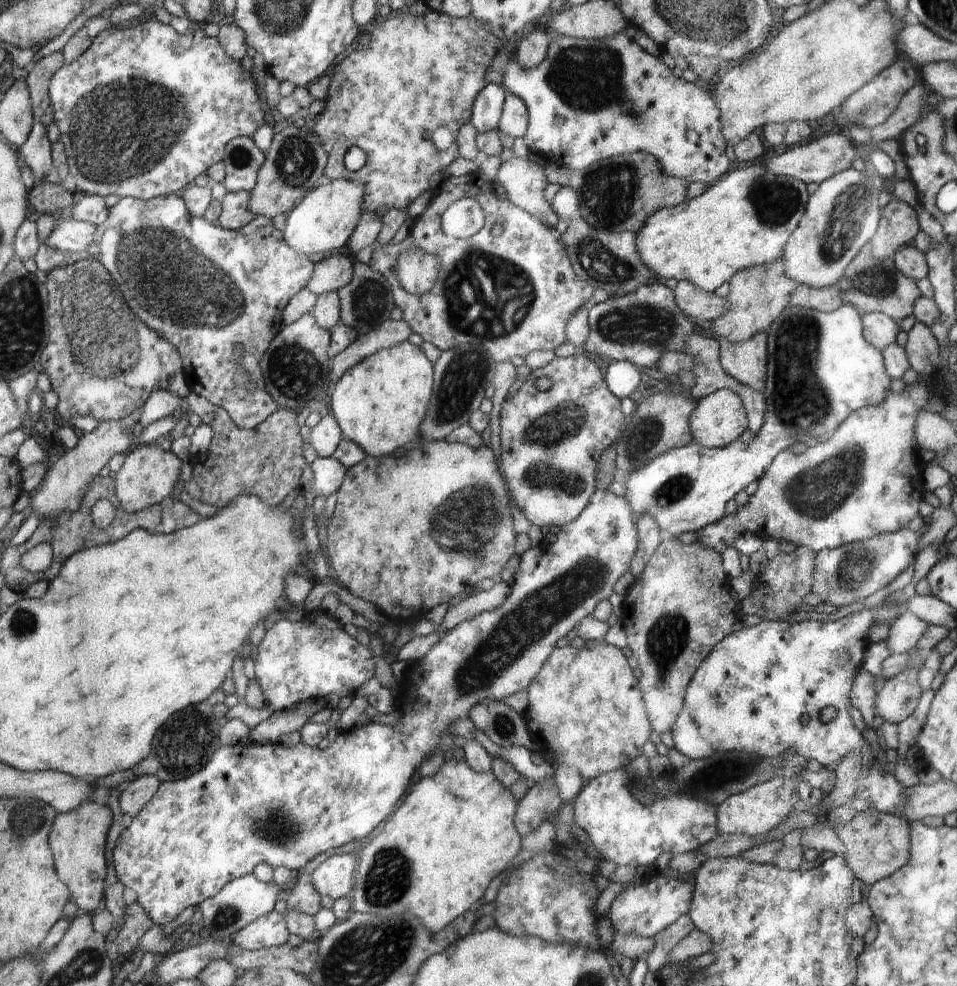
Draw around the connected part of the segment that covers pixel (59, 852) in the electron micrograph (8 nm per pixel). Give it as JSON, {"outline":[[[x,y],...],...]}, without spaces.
{"outline":[[[82,802],[78,810],[58,814],[54,820],[54,832],[50,832],[50,848],[58,858],[57,876],[68,886],[70,900],[78,907],[78,912],[92,915],[92,910],[98,908],[104,892],[104,878],[106,878],[106,862],[104,862],[104,846],[106,834],[112,824],[112,812],[107,805],[96,802]]]}

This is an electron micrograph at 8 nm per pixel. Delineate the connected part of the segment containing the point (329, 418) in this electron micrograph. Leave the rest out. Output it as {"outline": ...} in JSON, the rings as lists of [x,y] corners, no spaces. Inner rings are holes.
{"outline":[[[327,412],[324,413],[321,422],[318,422],[314,429],[306,433],[308,442],[315,450],[318,458],[332,457],[332,454],[337,450],[338,444],[340,444],[340,440],[343,438],[334,416]]]}

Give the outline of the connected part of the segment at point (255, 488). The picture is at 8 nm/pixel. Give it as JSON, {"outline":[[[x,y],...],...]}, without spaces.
{"outline":[[[194,392],[184,398],[190,413],[200,417],[214,430],[214,438],[206,452],[206,460],[194,464],[195,480],[202,489],[201,502],[220,509],[234,504],[234,500],[246,495],[256,495],[270,506],[278,506],[288,492],[300,484],[300,476],[308,466],[302,456],[302,438],[296,426],[293,410],[281,407],[257,428],[241,429],[230,420],[226,410],[214,406]]]}

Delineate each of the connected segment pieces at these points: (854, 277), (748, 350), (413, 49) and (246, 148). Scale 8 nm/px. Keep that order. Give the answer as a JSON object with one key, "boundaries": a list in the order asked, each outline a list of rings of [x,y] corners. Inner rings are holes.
{"boundaries":[[[[870,243],[848,264],[844,275],[838,280],[843,303],[854,306],[858,312],[882,313],[897,323],[913,314],[914,302],[921,296],[916,281],[906,278],[894,264],[893,258],[872,258]]],[[[758,332],[740,344],[719,339],[719,362],[722,369],[738,383],[763,392],[767,370],[767,334]]],[[[403,9],[380,18],[368,32],[368,48],[355,48],[334,66],[324,110],[320,112],[318,122],[310,123],[309,127],[322,141],[322,148],[329,152],[326,176],[330,181],[360,182],[368,195],[364,211],[372,214],[377,214],[380,208],[403,211],[424,190],[428,190],[432,174],[444,172],[459,156],[455,142],[448,146],[448,150],[438,151],[432,134],[439,128],[446,128],[456,138],[461,128],[470,123],[474,102],[482,88],[487,86],[486,73],[502,48],[502,40],[484,28],[472,14],[450,17],[434,10],[414,16]],[[352,146],[362,149],[368,156],[366,164],[357,172],[348,171],[343,162]]],[[[238,137],[225,148],[224,186],[228,192],[251,193],[257,185],[257,174],[261,171],[264,154],[251,138]]]]}

